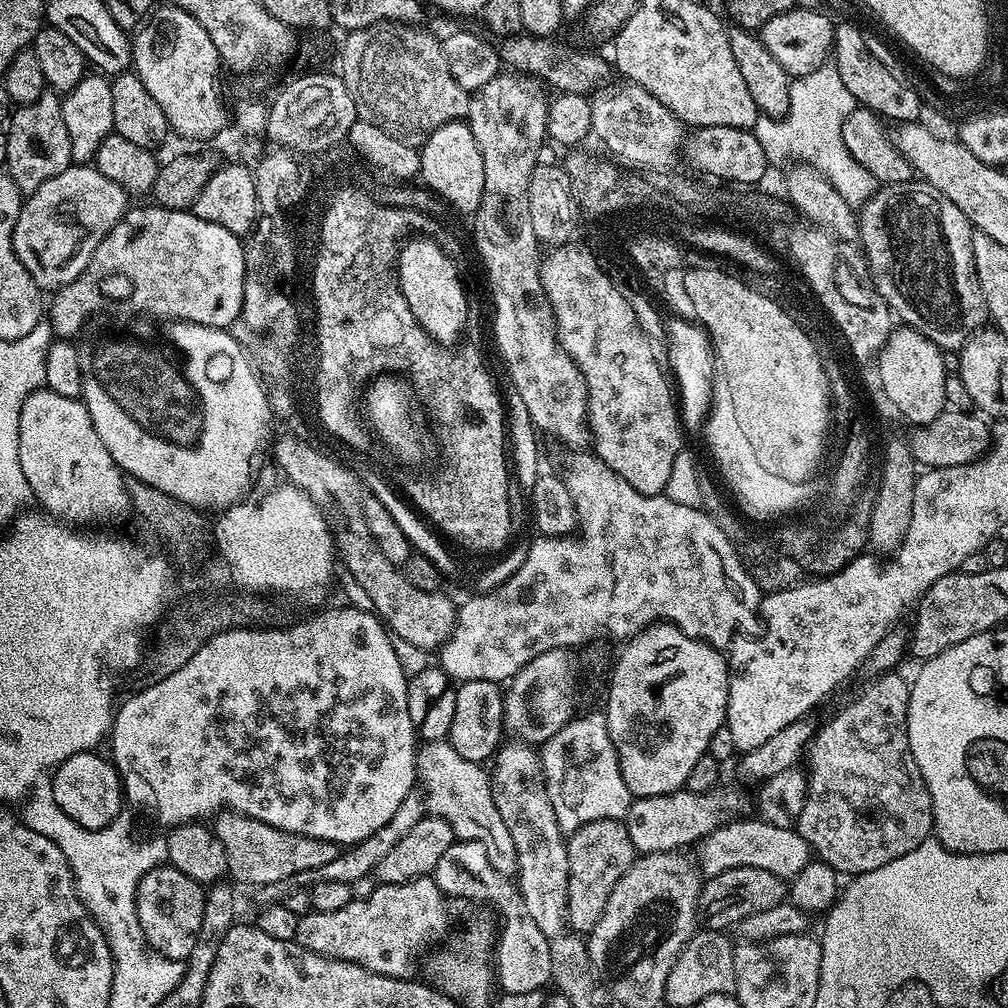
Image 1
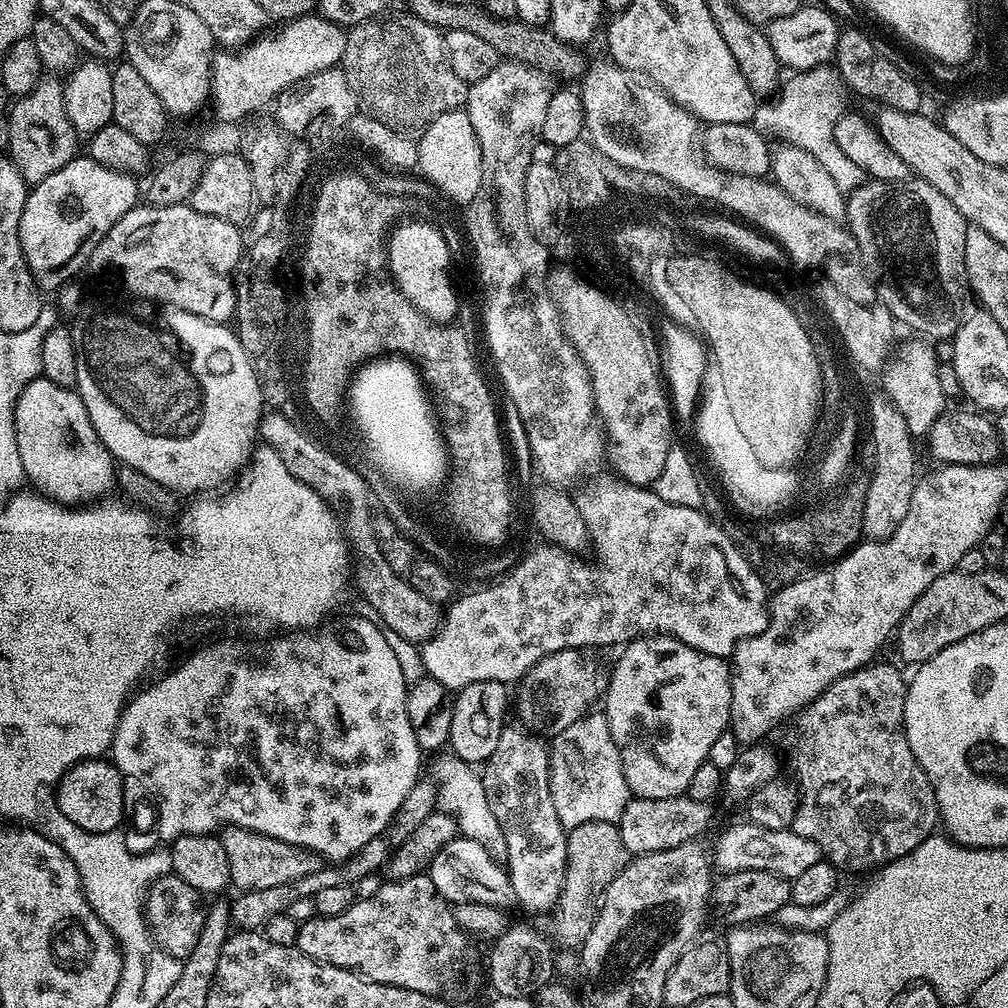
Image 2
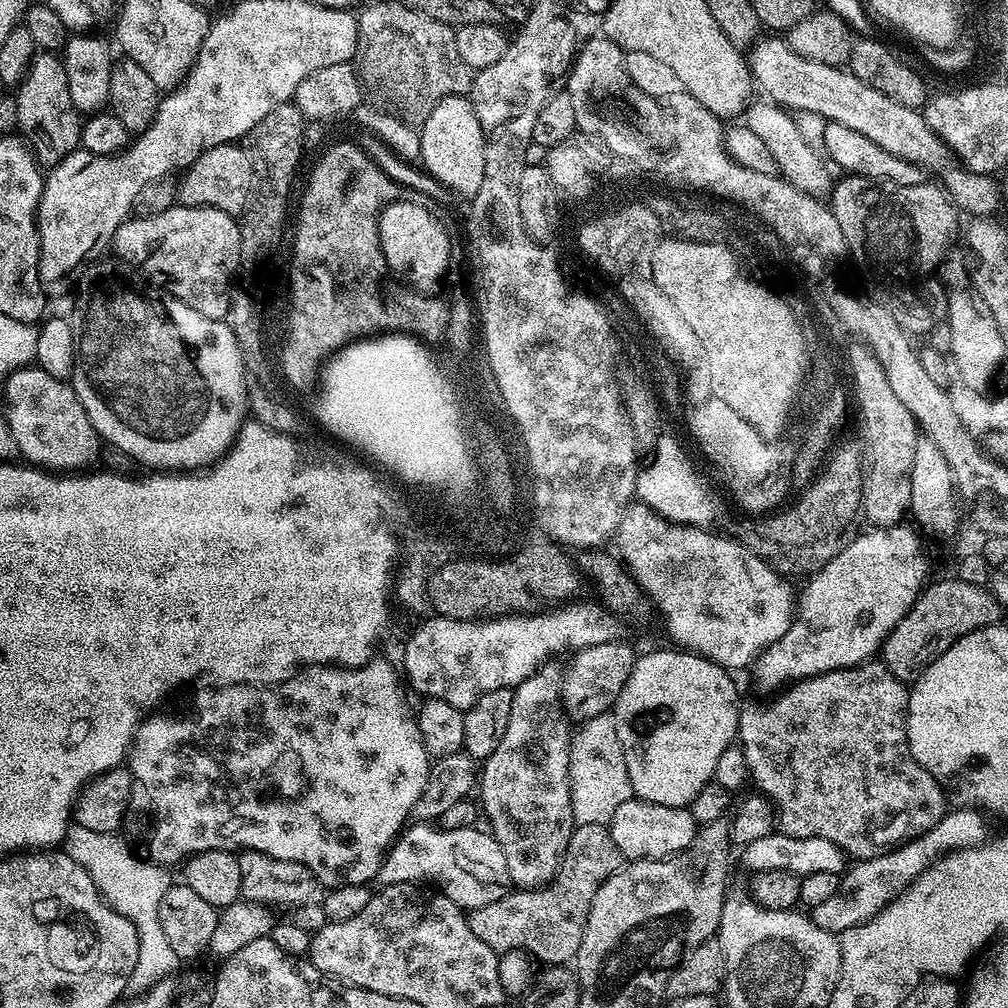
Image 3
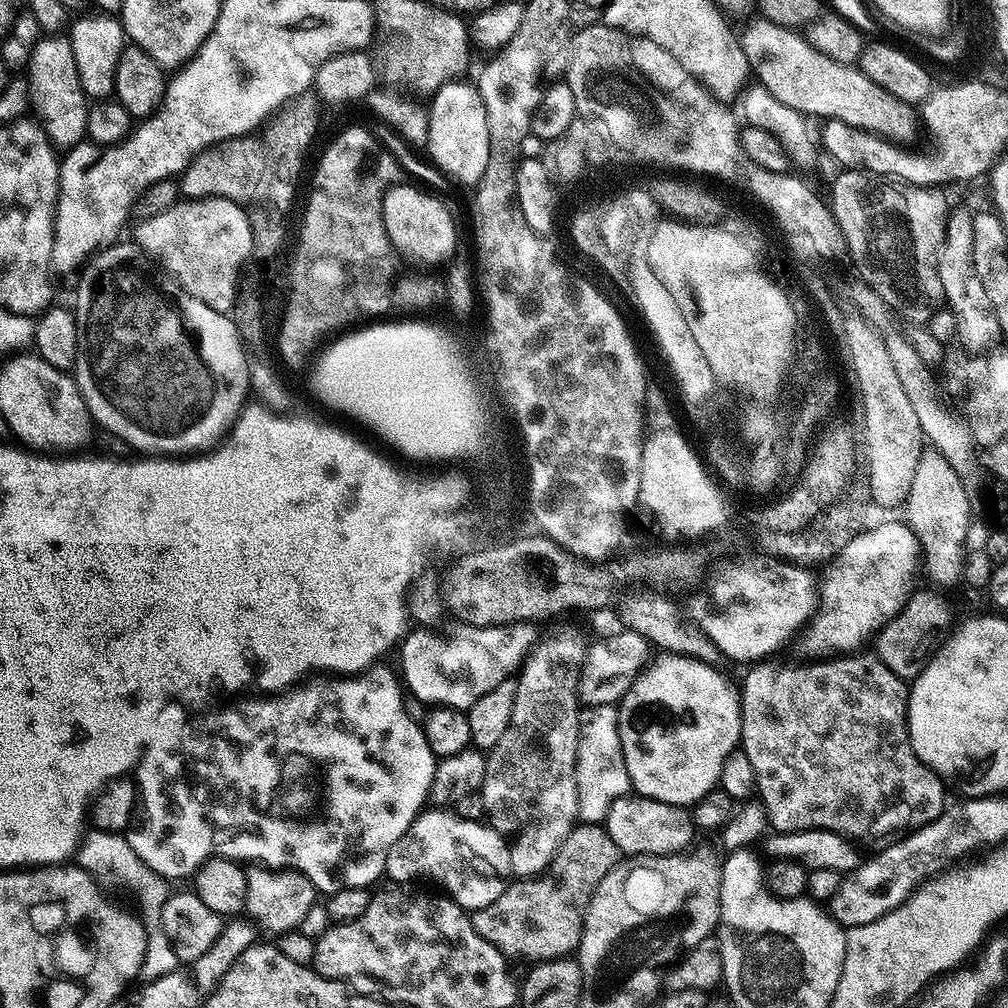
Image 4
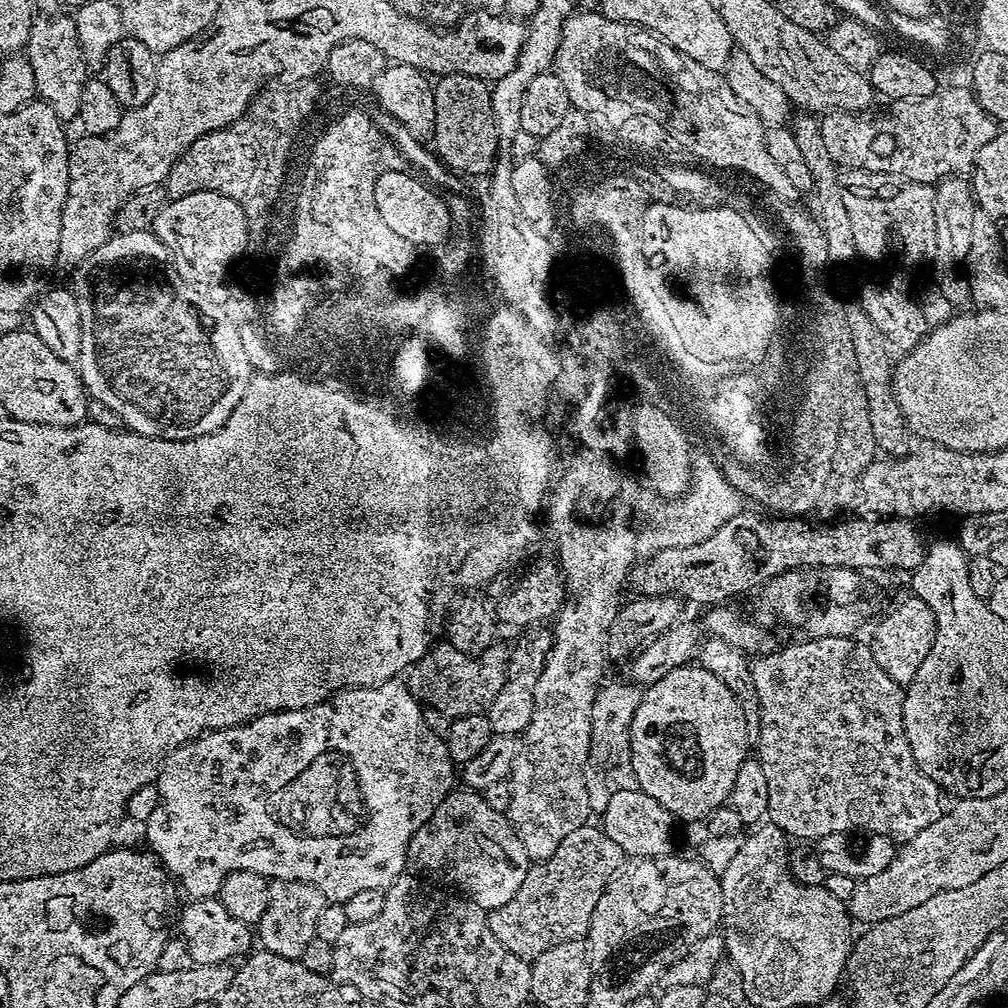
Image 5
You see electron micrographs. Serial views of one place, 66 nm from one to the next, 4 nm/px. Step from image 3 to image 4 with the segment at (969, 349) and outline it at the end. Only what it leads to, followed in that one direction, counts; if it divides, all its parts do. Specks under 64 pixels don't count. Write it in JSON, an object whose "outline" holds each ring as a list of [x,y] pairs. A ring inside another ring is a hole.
{"outline":[[[953,207],[944,226],[944,241],[940,244],[937,262],[938,277],[942,280],[943,303],[957,319],[956,335],[963,347],[984,350],[995,345],[1001,337],[1000,323],[982,290],[978,270],[974,270],[974,212],[973,209]]]}

